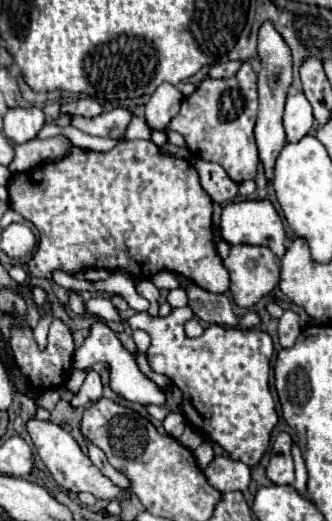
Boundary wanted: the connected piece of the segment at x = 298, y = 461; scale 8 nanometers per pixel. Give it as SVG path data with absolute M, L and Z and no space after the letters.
M293 443L293 451L291 453L293 453L293 461L295 461L295 483L293 483L293 487L301 495L307 495L307 469L305 469L301 451L299 451L299 447L295 443Z

